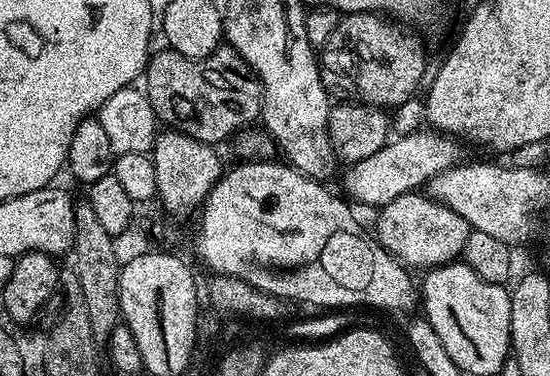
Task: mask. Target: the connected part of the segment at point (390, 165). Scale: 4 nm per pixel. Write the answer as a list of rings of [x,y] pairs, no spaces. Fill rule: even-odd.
[[[419,130],[391,139],[380,150],[376,150],[376,154],[360,158],[360,162],[345,169],[346,173],[342,176],[342,184],[347,192],[345,195],[355,205],[367,204],[371,210],[383,208],[385,204],[392,202],[392,198],[400,198],[400,194],[421,189],[436,174],[459,163],[458,147],[460,144],[455,137],[437,130]]]

